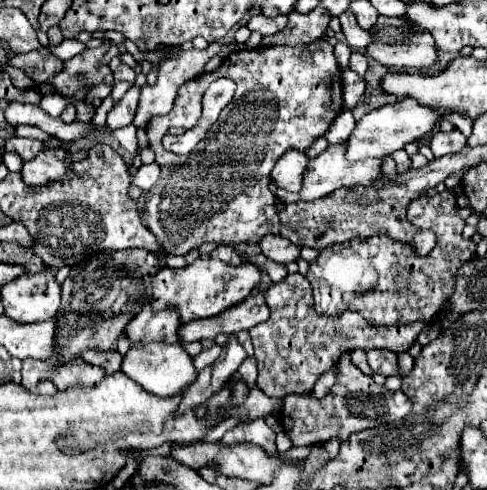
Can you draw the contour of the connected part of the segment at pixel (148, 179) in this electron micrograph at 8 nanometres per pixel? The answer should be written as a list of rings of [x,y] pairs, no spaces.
[[[150,163],[150,165],[142,165],[134,175],[132,175],[132,185],[148,191],[160,177],[160,165],[158,163]]]

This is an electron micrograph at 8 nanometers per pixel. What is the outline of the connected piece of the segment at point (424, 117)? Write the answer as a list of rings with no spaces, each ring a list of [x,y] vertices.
[[[400,99],[394,103],[382,105],[370,113],[366,113],[360,121],[356,121],[354,131],[344,141],[346,159],[360,161],[366,157],[382,157],[382,155],[390,155],[390,153],[402,149],[406,143],[416,143],[432,133],[434,123],[444,113],[446,111],[434,111],[434,107],[422,107],[420,103],[414,103],[414,99]]]

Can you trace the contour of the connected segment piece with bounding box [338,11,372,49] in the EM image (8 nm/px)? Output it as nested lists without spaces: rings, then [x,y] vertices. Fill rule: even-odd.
[[[346,11],[346,13],[342,13],[340,17],[340,25],[342,25],[342,33],[344,33],[344,37],[346,37],[346,41],[348,41],[348,45],[350,47],[354,47],[354,49],[364,49],[368,43],[370,43],[370,33],[366,33],[360,25],[358,25],[358,21],[354,19],[354,15],[350,13],[350,11]]]

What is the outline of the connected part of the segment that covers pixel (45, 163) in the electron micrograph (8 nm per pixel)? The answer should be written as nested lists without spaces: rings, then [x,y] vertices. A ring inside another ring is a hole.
[[[42,149],[34,159],[24,161],[22,179],[30,187],[44,187],[52,181],[66,181],[76,175],[72,163],[66,161],[68,151],[64,149]]]

